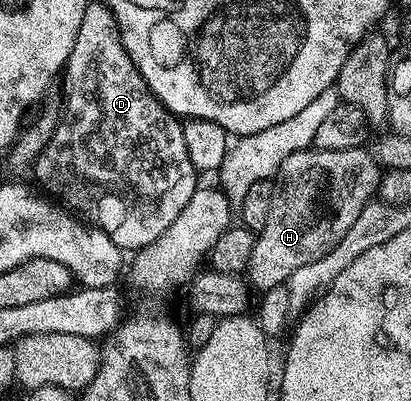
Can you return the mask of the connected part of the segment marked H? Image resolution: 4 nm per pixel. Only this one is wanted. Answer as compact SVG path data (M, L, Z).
M357 147L348 150L301 151L290 155L280 170L274 174L274 195L270 216L266 218L266 227L258 230L258 236L252 243L252 254L246 275L253 286L260 285L261 290L284 285L288 277L298 267L322 259L330 247L338 247L338 239L350 231L354 219L377 196L382 178L382 165L375 156L367 153L367 148Z

